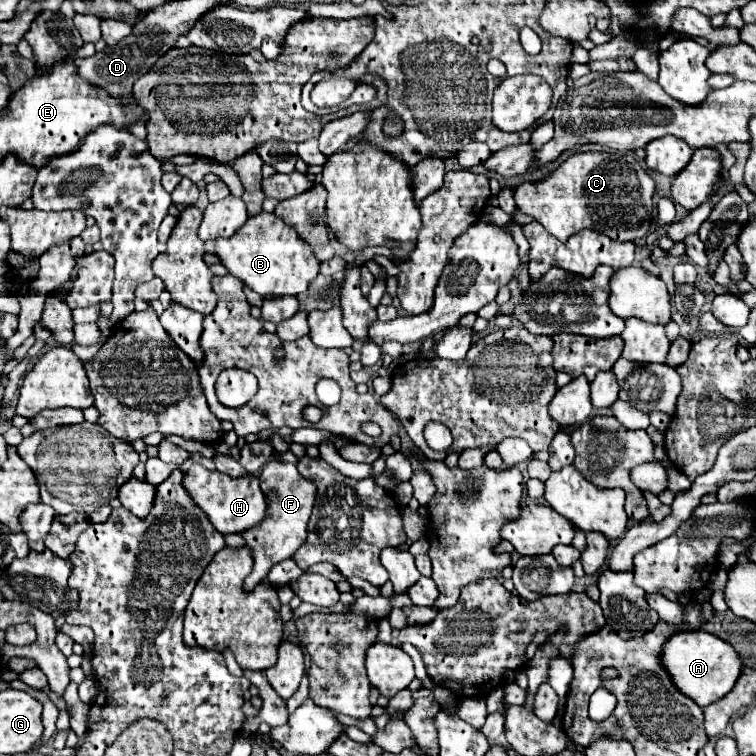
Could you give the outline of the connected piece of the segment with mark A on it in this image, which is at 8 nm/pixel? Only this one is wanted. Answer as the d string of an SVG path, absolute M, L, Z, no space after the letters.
M705 630L675 632L663 648L661 656L675 686L685 696L699 702L701 708L723 698L735 686L743 668L743 662L739 662L739 654L735 654L735 648L729 642L723 642L719 636L709 634Z

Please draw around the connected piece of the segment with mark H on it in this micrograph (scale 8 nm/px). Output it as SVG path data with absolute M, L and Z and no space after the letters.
M193 464L185 472L183 486L189 490L195 504L203 508L203 512L209 516L209 520L221 534L243 532L263 522L263 514L267 514L267 498L263 498L259 478L253 474L245 474L243 478L231 478L227 474L219 474L217 470L207 470L201 464Z

